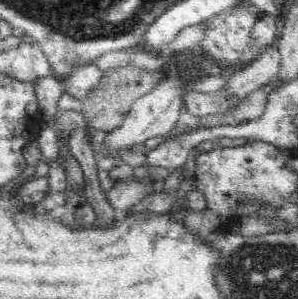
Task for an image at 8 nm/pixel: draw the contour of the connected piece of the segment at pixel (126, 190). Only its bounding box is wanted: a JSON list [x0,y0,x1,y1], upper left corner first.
[106,177,154,213]

